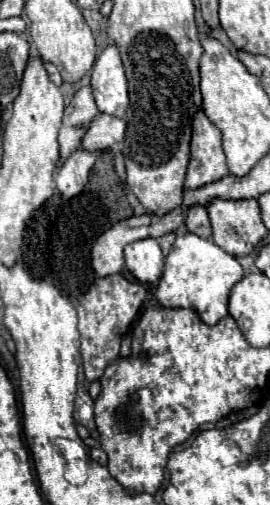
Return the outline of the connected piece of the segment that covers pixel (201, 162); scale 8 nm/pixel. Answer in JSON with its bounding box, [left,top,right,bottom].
[184,109,228,189]

